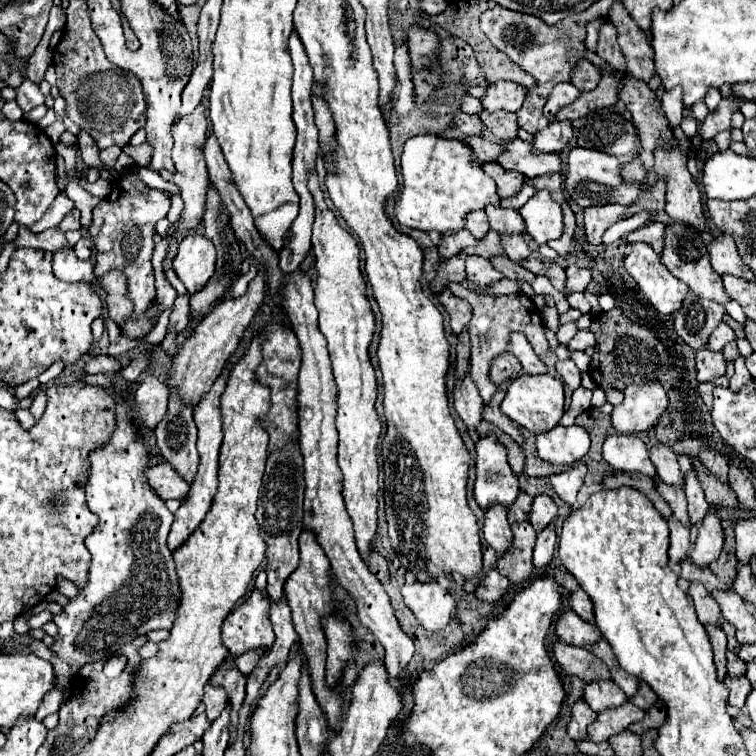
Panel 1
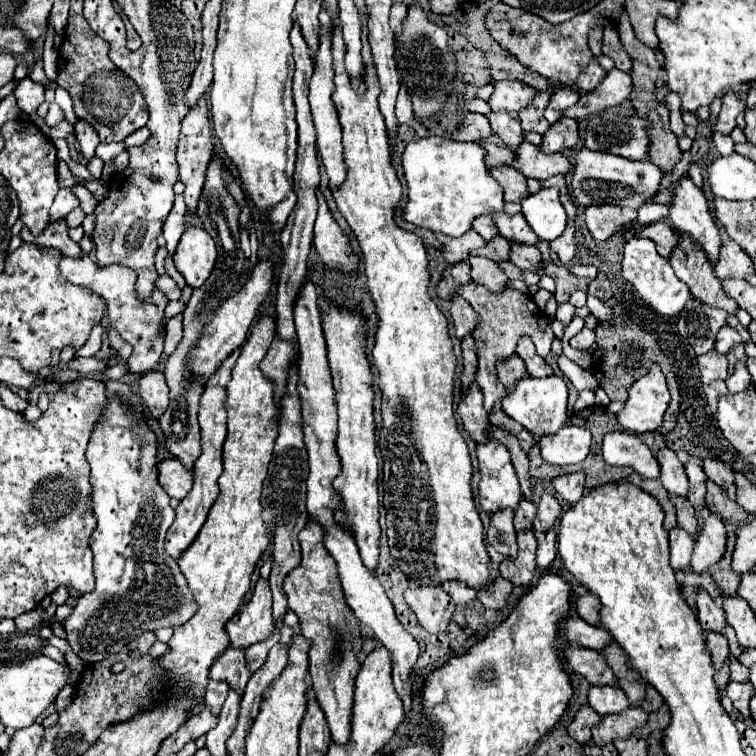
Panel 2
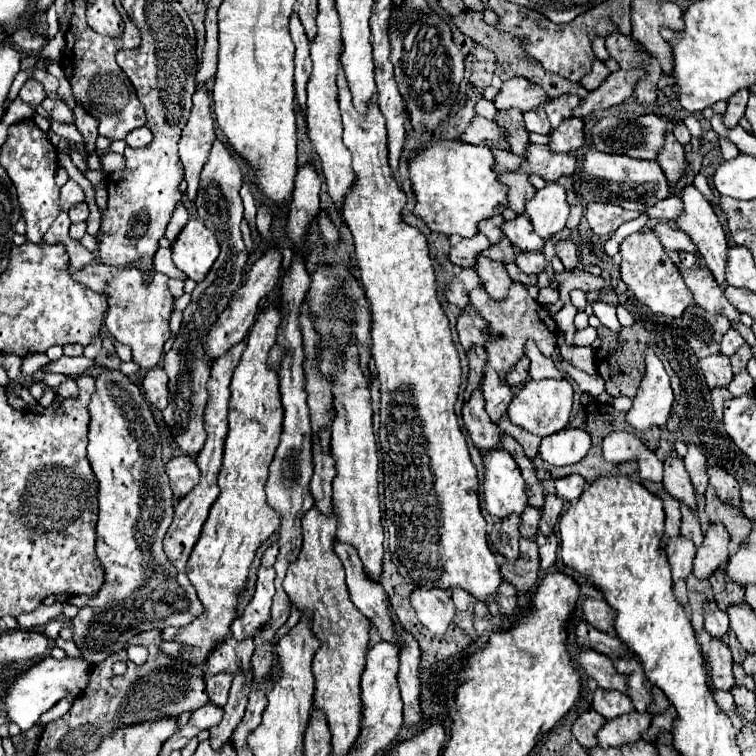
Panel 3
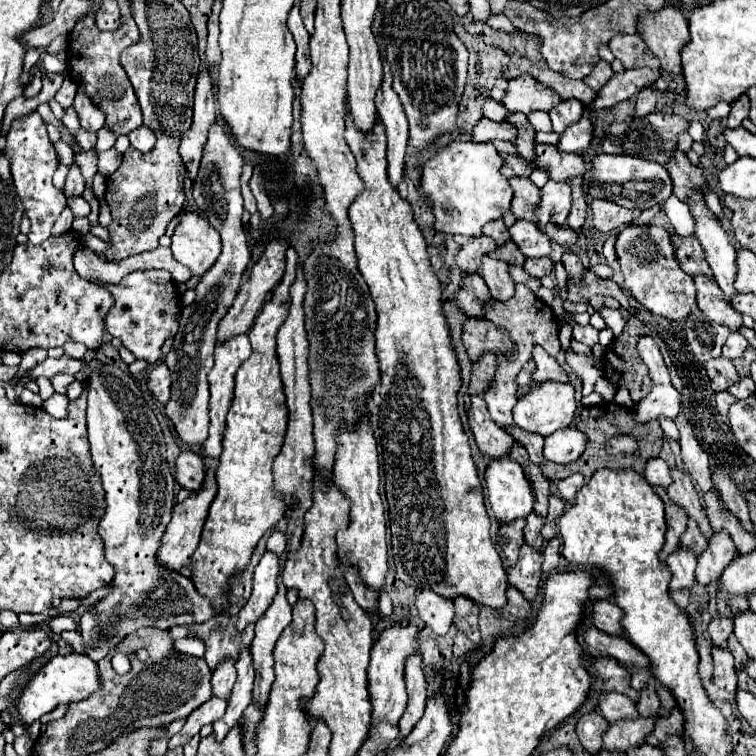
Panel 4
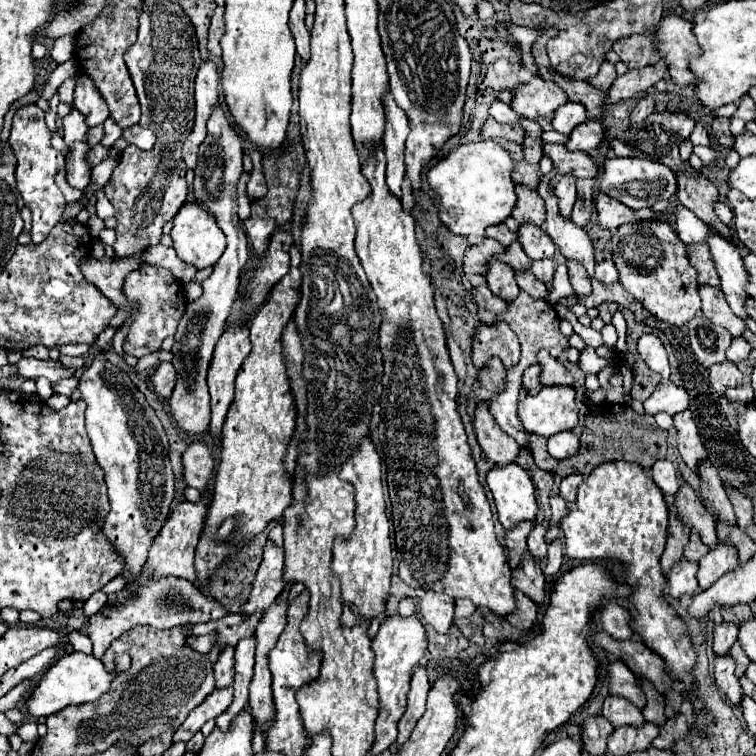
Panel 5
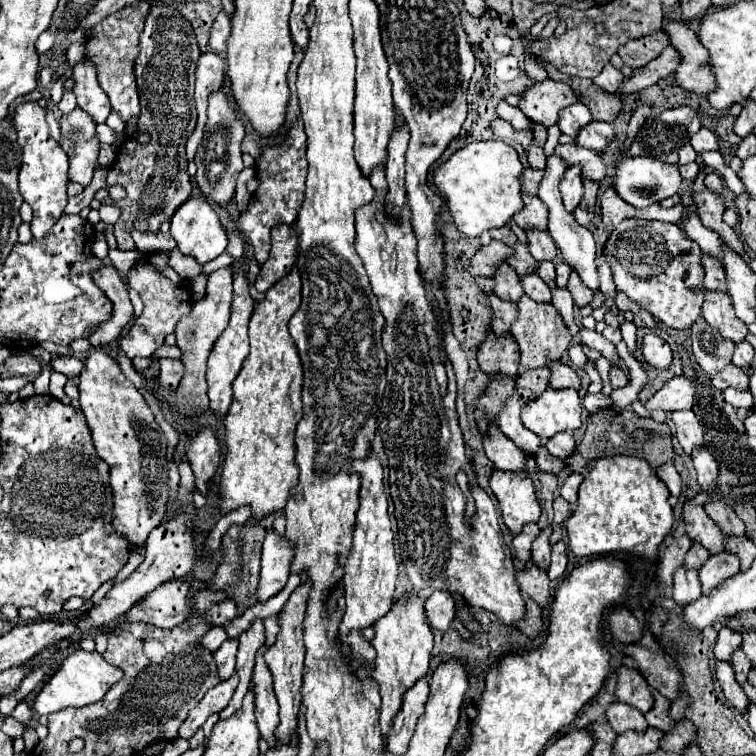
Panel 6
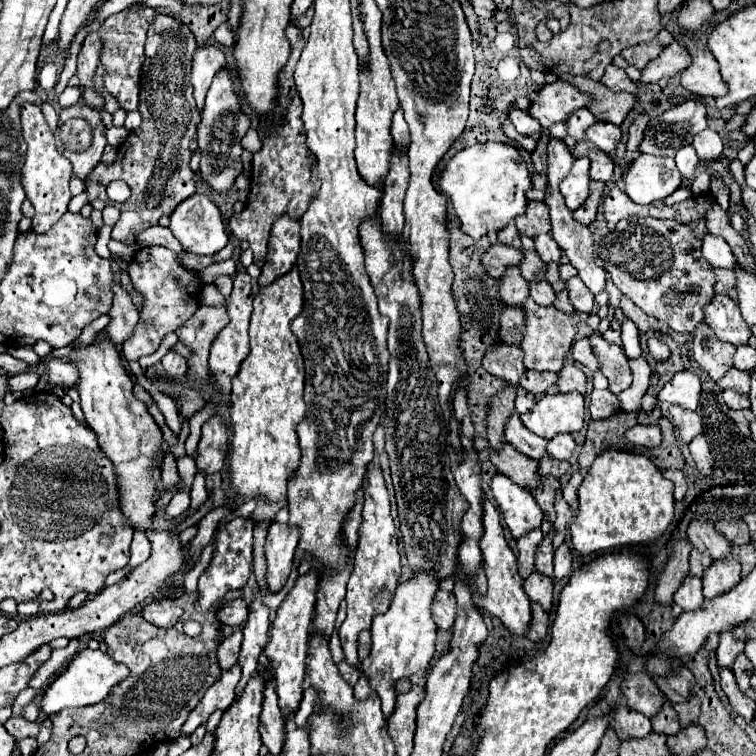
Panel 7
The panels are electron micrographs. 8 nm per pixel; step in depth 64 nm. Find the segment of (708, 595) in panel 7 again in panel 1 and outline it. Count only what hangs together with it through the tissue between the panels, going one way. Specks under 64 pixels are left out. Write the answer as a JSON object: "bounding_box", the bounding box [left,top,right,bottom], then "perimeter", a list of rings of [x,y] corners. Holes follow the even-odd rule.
{"bounding_box":[690,510,724,566],"perimeter":[[[708,510],[690,552],[694,566],[708,566],[710,562],[718,560],[722,546],[724,546],[724,530],[720,526],[720,518],[712,510]]]}

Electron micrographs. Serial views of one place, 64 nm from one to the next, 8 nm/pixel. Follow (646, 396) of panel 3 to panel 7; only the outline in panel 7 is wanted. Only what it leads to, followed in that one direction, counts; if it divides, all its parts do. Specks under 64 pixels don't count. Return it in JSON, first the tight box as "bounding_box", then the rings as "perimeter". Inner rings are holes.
{"bounding_box":[658,370,700,410],"perimeter":[[[682,370],[658,392],[658,402],[682,404],[688,410],[696,410],[700,400],[700,376],[694,370]]]}

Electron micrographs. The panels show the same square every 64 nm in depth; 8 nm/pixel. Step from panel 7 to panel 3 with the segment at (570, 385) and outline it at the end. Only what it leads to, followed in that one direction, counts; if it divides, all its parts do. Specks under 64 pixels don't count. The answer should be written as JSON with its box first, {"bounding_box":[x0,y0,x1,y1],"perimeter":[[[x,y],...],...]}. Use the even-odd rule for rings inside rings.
{"bounding_box":[526,340,564,380],"perimeter":[[[528,340],[526,342],[526,356],[530,358],[530,378],[532,380],[546,380],[546,378],[556,378],[556,380],[562,380],[564,374],[556,368],[554,360],[544,356],[538,346],[534,344],[534,340]]]}

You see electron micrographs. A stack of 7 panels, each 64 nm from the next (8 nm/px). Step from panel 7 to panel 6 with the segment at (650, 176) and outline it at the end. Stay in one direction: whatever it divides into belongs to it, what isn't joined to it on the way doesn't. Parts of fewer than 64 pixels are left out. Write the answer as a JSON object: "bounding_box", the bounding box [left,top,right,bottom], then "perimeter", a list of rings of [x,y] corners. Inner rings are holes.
{"bounding_box":[612,156,682,208],"perimeter":[[[640,156],[620,162],[612,184],[628,204],[644,208],[676,194],[682,184],[682,176],[674,164]]]}

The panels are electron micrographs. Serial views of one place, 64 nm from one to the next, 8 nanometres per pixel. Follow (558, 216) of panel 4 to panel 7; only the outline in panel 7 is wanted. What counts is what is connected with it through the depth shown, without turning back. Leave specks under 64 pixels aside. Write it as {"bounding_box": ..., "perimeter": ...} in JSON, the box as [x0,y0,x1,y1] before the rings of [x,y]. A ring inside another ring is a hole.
{"bounding_box":[560,156,590,210],"perimeter":[[[586,156],[576,158],[570,174],[560,184],[560,192],[570,210],[576,210],[580,204],[586,202],[588,184],[590,184],[590,160]]]}

